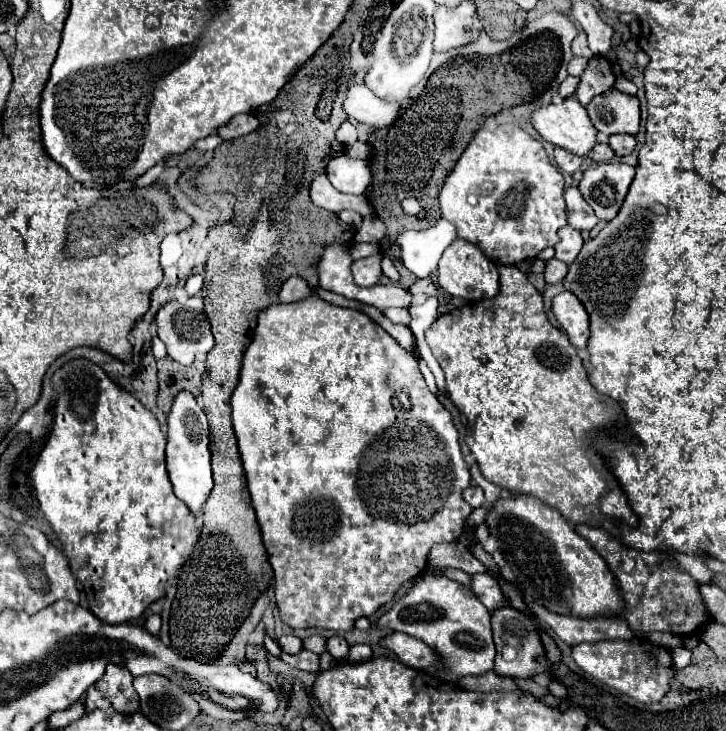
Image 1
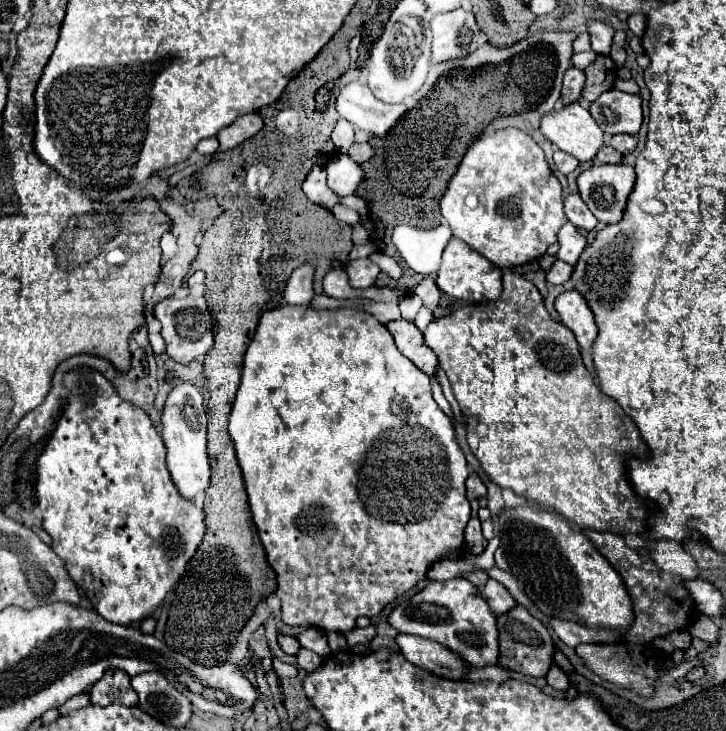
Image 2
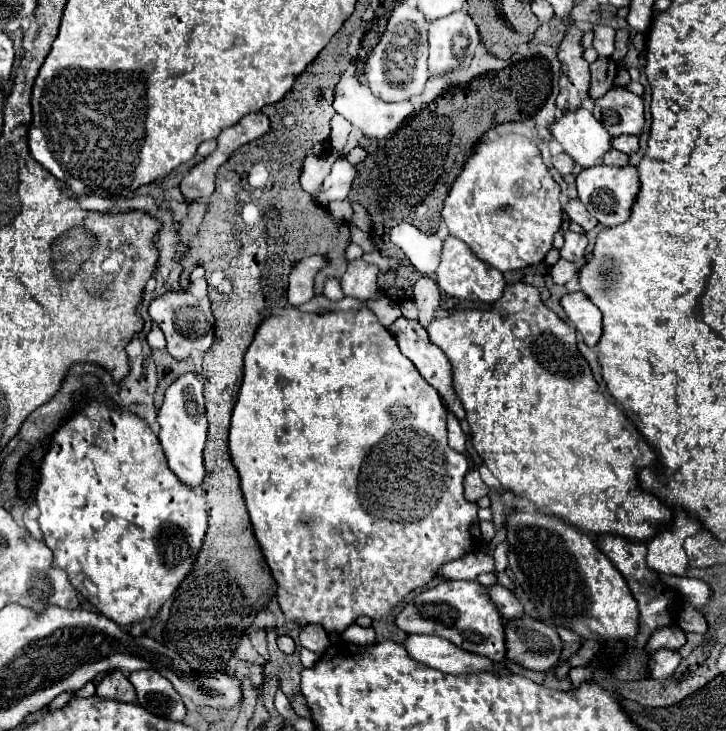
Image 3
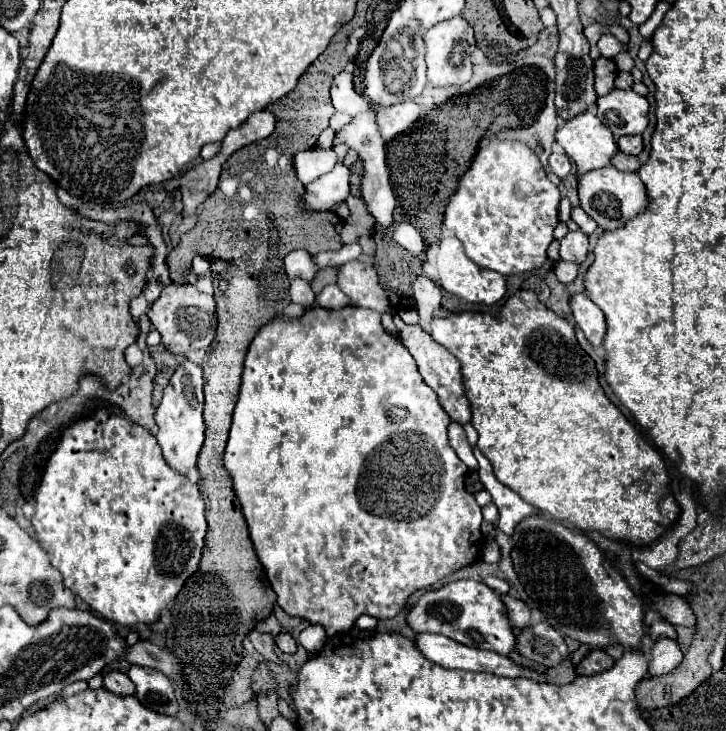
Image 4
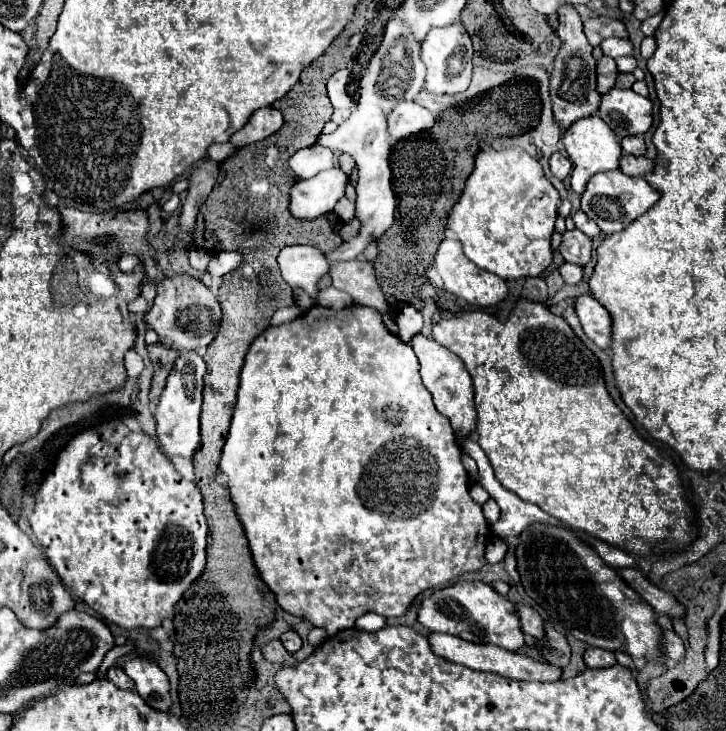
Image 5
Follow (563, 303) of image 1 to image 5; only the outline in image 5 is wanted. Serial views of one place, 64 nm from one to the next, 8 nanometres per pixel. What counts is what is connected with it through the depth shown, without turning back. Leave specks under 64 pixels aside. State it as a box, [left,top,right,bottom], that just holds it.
[574,294,612,350]

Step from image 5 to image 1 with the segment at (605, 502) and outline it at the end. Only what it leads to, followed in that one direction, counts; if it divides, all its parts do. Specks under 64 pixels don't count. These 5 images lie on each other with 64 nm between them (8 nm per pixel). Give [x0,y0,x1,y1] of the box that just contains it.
[426,264,636,526]

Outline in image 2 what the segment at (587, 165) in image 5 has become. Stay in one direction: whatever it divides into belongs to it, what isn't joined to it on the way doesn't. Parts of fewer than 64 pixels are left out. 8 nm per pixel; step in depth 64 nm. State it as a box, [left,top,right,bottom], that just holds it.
[540,102,604,162]

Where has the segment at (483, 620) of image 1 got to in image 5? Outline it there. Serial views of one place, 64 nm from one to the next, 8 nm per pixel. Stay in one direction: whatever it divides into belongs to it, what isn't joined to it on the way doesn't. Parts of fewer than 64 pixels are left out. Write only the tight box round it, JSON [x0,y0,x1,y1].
[418,580,524,652]

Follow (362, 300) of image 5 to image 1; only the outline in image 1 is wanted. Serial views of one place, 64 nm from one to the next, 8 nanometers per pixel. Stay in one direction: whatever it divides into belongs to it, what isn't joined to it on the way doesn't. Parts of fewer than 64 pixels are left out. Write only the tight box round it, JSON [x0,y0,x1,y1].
[352,254,382,288]

